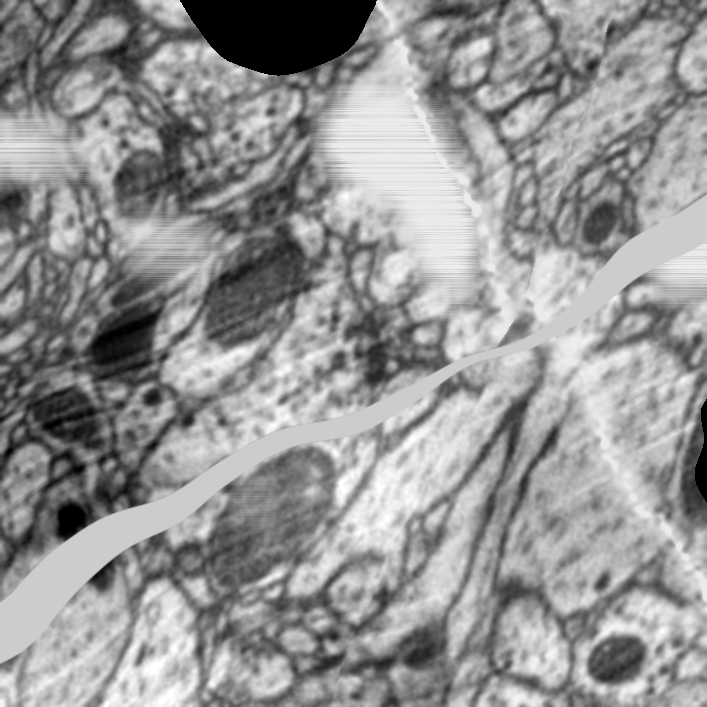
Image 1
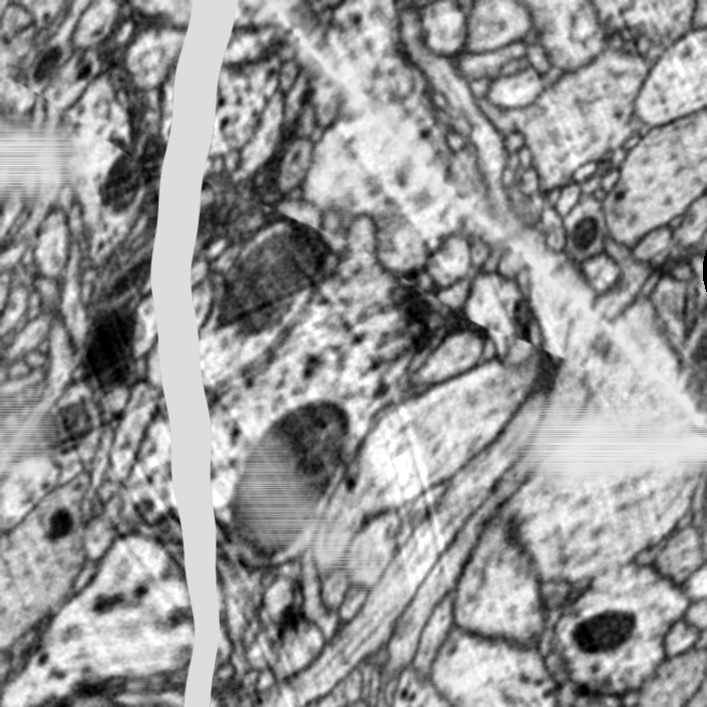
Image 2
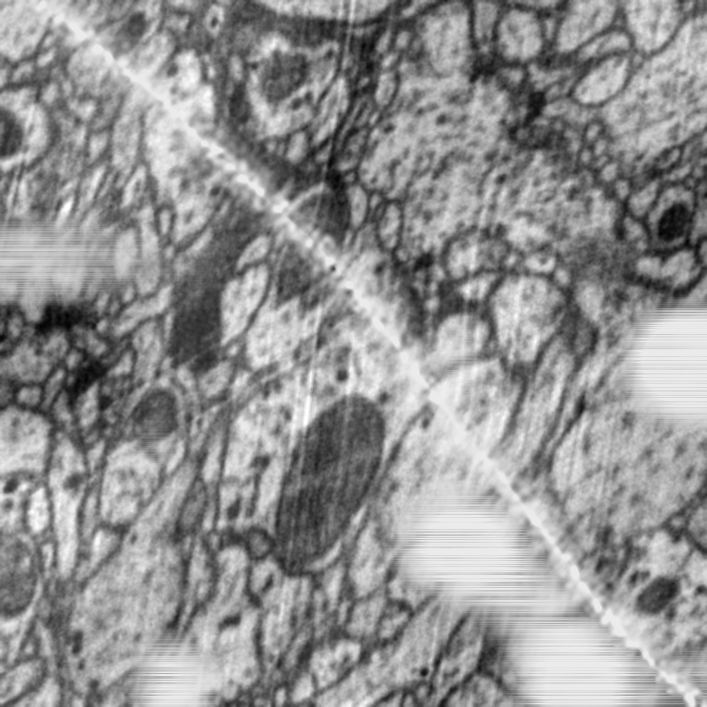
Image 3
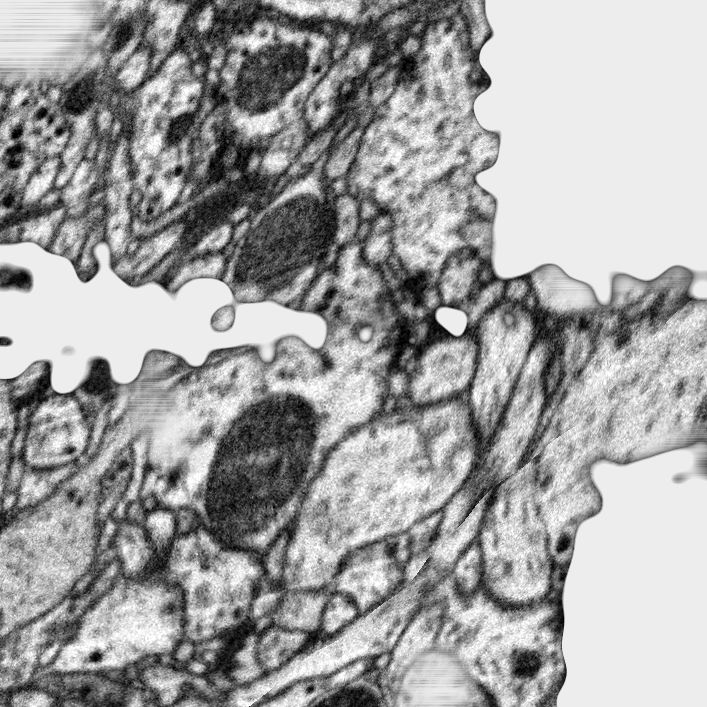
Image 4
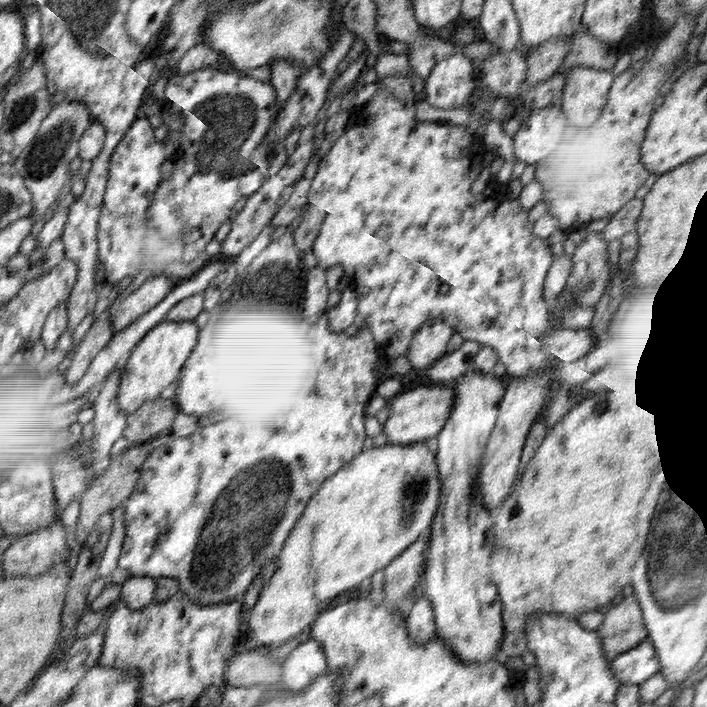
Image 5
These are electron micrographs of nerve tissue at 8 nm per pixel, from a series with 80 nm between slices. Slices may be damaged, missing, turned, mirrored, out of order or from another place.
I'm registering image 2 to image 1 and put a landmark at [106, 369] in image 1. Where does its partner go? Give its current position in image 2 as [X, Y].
[100, 382]

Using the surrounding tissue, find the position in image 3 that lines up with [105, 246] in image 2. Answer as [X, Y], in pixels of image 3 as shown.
[186, 230]

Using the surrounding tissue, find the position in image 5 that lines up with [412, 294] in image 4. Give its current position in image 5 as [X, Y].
[380, 355]

